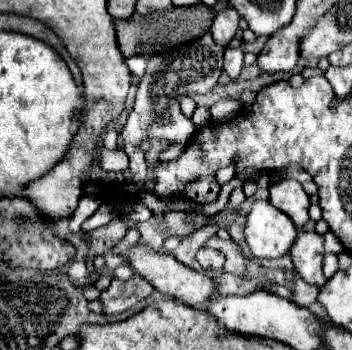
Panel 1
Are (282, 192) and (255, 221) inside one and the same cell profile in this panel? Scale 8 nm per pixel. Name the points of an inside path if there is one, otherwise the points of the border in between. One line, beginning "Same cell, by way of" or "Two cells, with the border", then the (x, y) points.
Two cells, with the border (269, 200), (272, 206), (275, 206), (278, 210), (284, 212), (286, 216), (290, 217), (290, 220), (292, 220), (299, 231)

